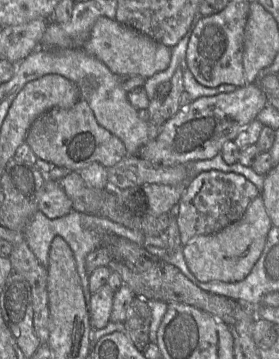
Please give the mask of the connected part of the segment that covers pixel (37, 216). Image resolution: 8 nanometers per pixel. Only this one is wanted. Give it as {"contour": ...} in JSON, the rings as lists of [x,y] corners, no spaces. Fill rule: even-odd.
{"contour":[[[71,210],[69,213],[57,218],[48,218],[39,212],[35,212],[24,228],[24,241],[27,243],[38,262],[43,267],[47,268],[51,241],[54,237],[61,237],[68,244],[73,253],[80,279],[84,279],[84,276],[87,276],[85,258],[100,245],[101,238],[106,233],[124,237],[140,245],[143,245],[145,238],[142,232],[132,230],[107,218]]]}

